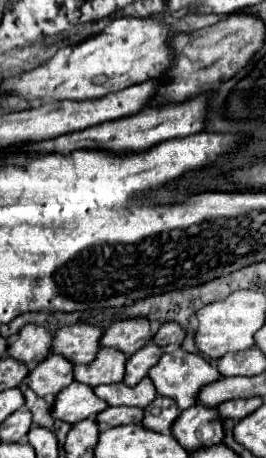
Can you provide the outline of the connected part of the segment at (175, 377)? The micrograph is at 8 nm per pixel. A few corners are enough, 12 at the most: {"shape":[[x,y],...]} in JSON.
{"shape":[[164,352],[148,378],[178,410],[220,374],[202,356]]}

